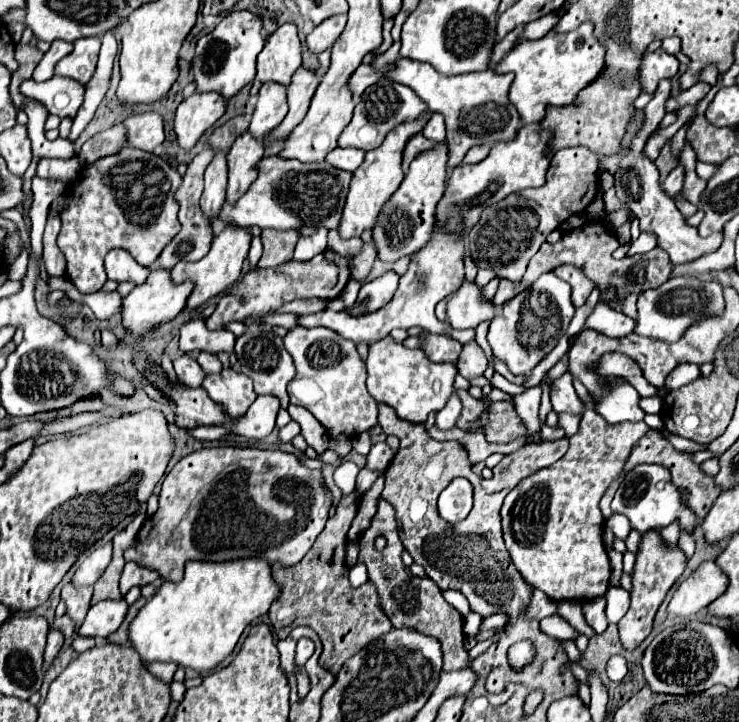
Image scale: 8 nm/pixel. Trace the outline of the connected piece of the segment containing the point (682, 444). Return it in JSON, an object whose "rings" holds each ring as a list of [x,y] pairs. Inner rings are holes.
{"rings":[[[668,435],[668,441],[674,445],[674,449],[676,451],[684,451],[684,453],[698,453],[698,451],[704,451],[706,447],[704,445],[698,445],[698,443],[692,443],[692,441],[688,441],[688,439],[682,439],[682,437],[676,437],[676,435]]]}

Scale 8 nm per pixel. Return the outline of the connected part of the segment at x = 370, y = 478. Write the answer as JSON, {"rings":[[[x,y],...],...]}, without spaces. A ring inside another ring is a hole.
{"rings":[[[360,469],[360,473],[358,473],[358,479],[356,479],[356,489],[360,491],[360,493],[366,493],[372,485],[374,485],[374,481],[380,477],[382,473],[374,473],[374,471],[370,471],[370,469]]]}

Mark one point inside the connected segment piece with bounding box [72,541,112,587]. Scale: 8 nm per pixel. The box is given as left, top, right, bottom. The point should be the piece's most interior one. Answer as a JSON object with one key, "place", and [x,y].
{"place":[90,569]}

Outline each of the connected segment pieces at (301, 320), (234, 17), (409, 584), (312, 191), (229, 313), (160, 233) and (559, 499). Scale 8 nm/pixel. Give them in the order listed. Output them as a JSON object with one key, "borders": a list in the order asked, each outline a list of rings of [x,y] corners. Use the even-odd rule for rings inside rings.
{"borders":[[[[434,231],[430,243],[420,249],[416,255],[412,255],[408,271],[400,277],[398,289],[392,297],[392,301],[388,305],[384,305],[384,309],[378,309],[374,313],[366,313],[360,317],[354,317],[346,311],[334,313],[334,311],[318,311],[312,315],[302,315],[298,317],[298,325],[300,327],[328,327],[332,331],[336,331],[338,335],[342,335],[344,339],[350,339],[354,343],[374,343],[382,337],[386,337],[392,329],[410,329],[410,327],[422,327],[428,333],[436,333],[436,335],[446,335],[452,337],[460,343],[468,343],[475,339],[475,330],[457,330],[438,323],[436,315],[434,315],[434,307],[448,297],[450,293],[454,293],[456,289],[460,289],[460,285],[464,283],[464,233],[448,233],[448,231]]],[[[234,11],[222,19],[222,23],[204,35],[196,45],[192,59],[192,73],[198,91],[216,91],[224,99],[234,97],[244,85],[256,75],[256,57],[264,47],[262,41],[262,19],[250,11]]],[[[380,499],[378,513],[372,519],[372,525],[360,537],[360,561],[364,561],[368,567],[368,577],[378,589],[384,613],[388,615],[388,619],[392,621],[392,627],[396,629],[410,627],[410,629],[416,629],[418,633],[436,637],[442,645],[442,659],[444,659],[442,671],[454,671],[454,669],[466,667],[468,651],[462,647],[462,639],[464,639],[462,615],[450,603],[446,603],[446,599],[442,597],[442,591],[432,579],[420,579],[408,573],[408,569],[404,567],[400,559],[402,551],[404,547],[398,537],[398,527],[394,521],[394,507],[386,503],[384,499]],[[378,535],[386,537],[386,547],[382,551],[374,547],[374,539]]],[[[282,157],[262,159],[256,165],[256,171],[258,171],[258,177],[250,185],[250,189],[234,205],[230,205],[228,201],[224,203],[224,207],[220,211],[222,221],[226,221],[230,225],[236,225],[236,227],[254,227],[254,225],[258,225],[262,229],[266,229],[266,227],[270,227],[270,229],[300,229],[304,225],[326,227],[326,229],[336,229],[338,227],[352,173],[334,169],[328,163],[300,163],[300,161],[282,159]]],[[[326,249],[324,253],[316,255],[306,263],[288,261],[272,269],[252,269],[244,275],[244,279],[234,283],[220,297],[216,311],[212,313],[210,319],[206,319],[206,327],[222,329],[222,325],[230,321],[244,321],[244,317],[250,317],[250,315],[266,315],[294,299],[310,299],[310,297],[318,297],[324,301],[336,299],[344,291],[344,285],[348,283],[348,279],[350,279],[350,257],[348,255],[340,257],[330,249]]],[[[124,147],[118,155],[104,157],[82,171],[78,181],[68,189],[70,207],[60,215],[62,231],[58,235],[58,247],[68,261],[66,277],[76,285],[80,293],[96,293],[102,289],[102,285],[106,283],[104,257],[110,249],[124,249],[136,259],[136,263],[152,267],[162,249],[180,231],[178,203],[174,201],[174,191],[180,187],[180,179],[180,173],[172,169],[164,159],[134,147]]],[[[584,409],[580,429],[570,437],[570,447],[562,461],[556,461],[552,467],[540,469],[520,481],[504,499],[502,505],[502,533],[506,549],[522,573],[524,581],[540,591],[544,591],[552,601],[566,599],[592,599],[608,591],[610,581],[610,561],[602,541],[604,519],[598,509],[598,503],[606,487],[622,473],[624,461],[630,455],[632,445],[648,431],[646,423],[622,423],[608,425],[598,417],[594,409]]]]}

